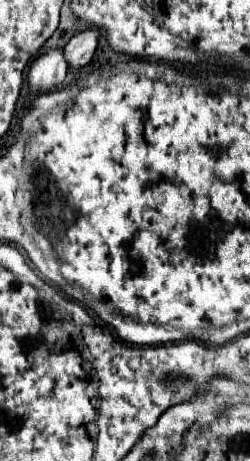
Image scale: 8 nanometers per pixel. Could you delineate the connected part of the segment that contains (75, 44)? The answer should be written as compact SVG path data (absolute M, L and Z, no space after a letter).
M90 27L90 29L84 29L80 33L76 33L64 47L64 53L66 53L66 61L72 65L72 67L82 67L86 65L94 51L96 51L96 45L98 45L98 35L100 35L100 29L98 27Z

